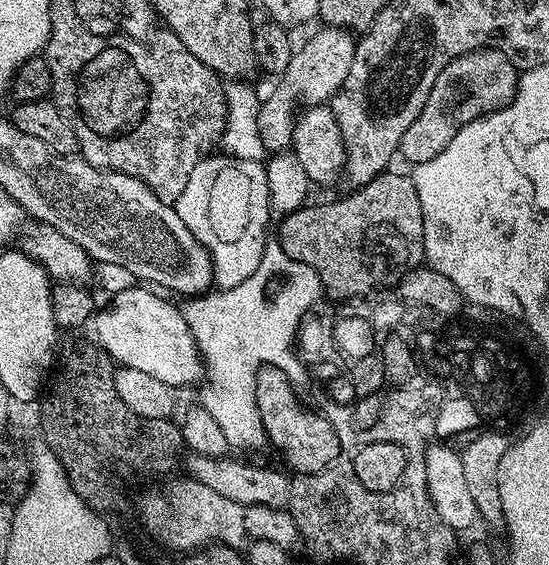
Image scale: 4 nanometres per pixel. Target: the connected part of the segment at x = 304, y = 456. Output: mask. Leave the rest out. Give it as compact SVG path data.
M264 365L256 375L255 387L261 387L261 391L255 391L257 409L261 407L261 399L281 399L281 439L275 439L270 444L281 451L286 463L294 470L292 472L320 474L332 466L341 452L337 432L322 414L304 413L295 393L295 385L285 373L274 366Z

